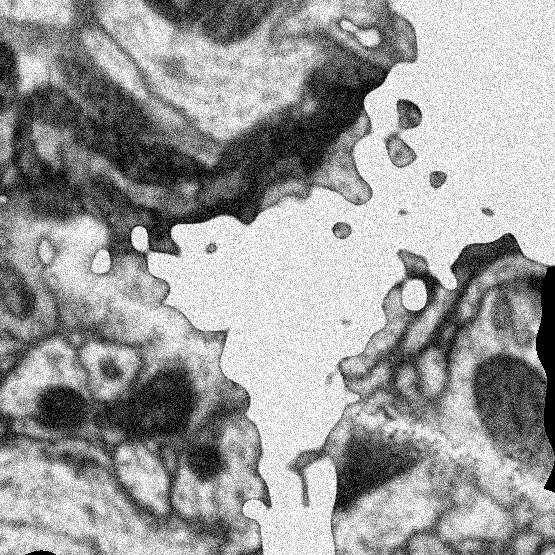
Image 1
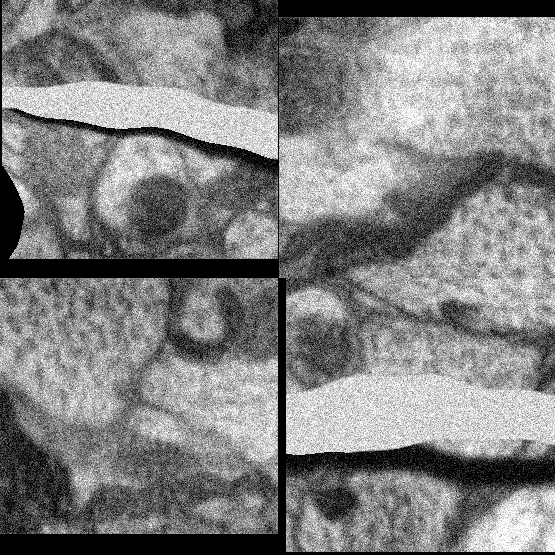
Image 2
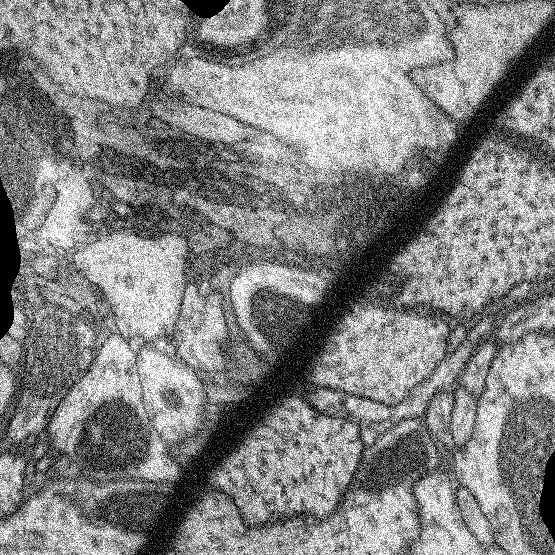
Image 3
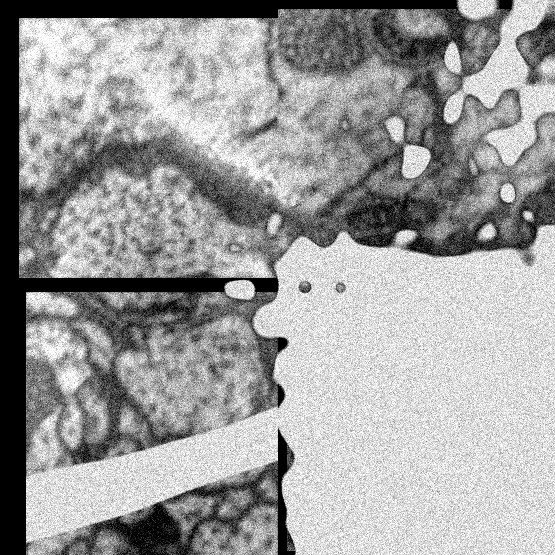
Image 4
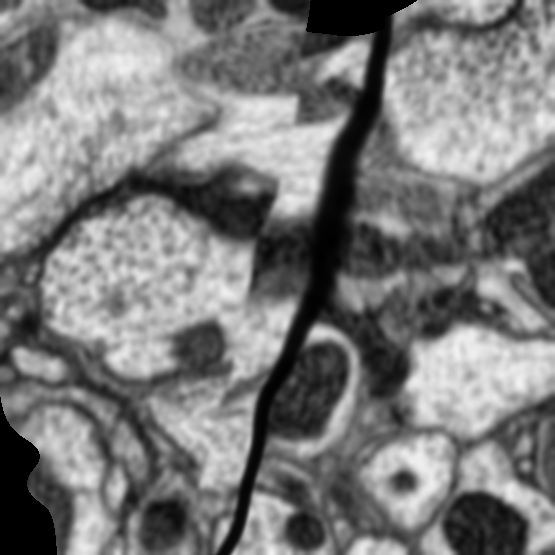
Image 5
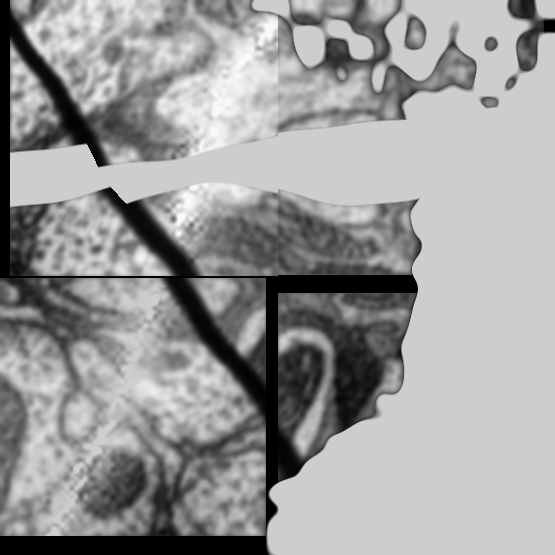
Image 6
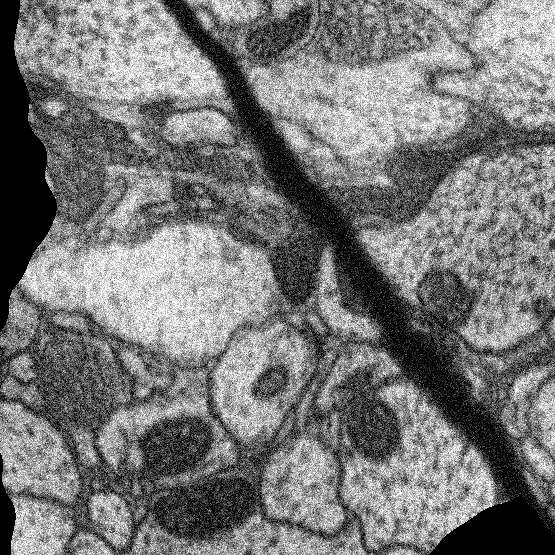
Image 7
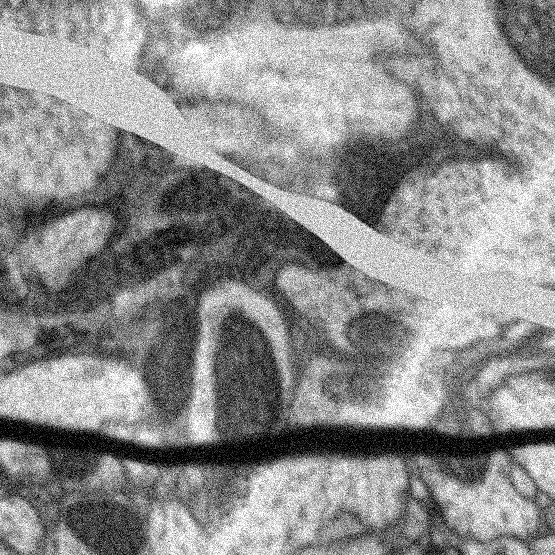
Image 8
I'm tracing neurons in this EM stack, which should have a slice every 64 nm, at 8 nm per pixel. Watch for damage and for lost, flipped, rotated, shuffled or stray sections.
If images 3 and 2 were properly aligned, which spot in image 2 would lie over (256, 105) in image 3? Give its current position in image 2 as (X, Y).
(218, 407)

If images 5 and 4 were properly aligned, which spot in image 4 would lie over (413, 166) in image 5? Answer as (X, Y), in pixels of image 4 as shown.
(459, 166)

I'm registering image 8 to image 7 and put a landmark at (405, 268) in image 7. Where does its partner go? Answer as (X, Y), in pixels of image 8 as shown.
(330, 311)

